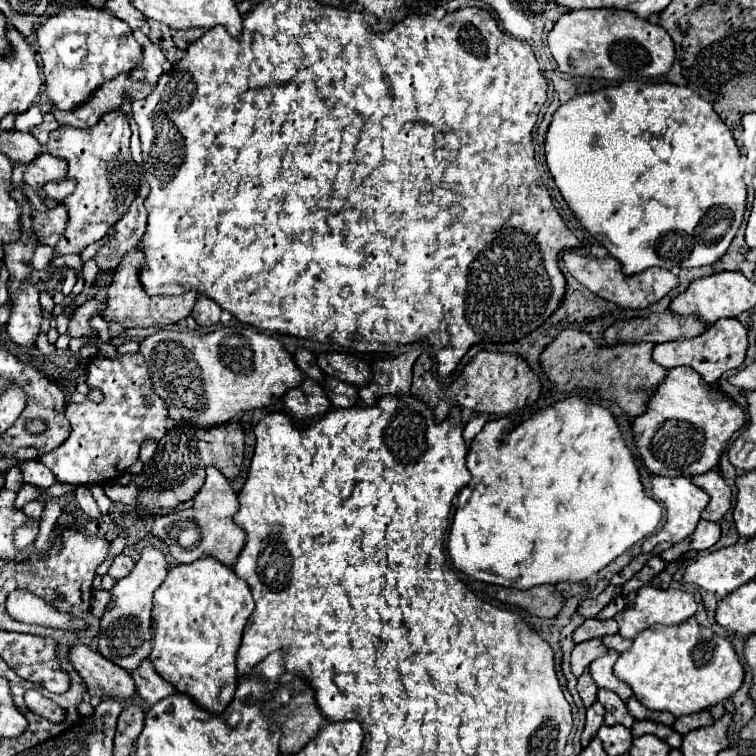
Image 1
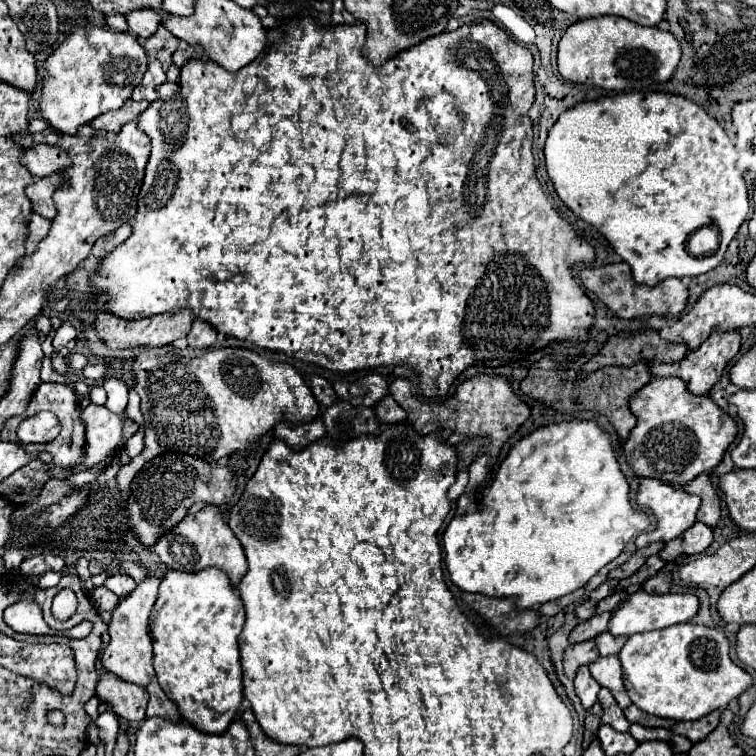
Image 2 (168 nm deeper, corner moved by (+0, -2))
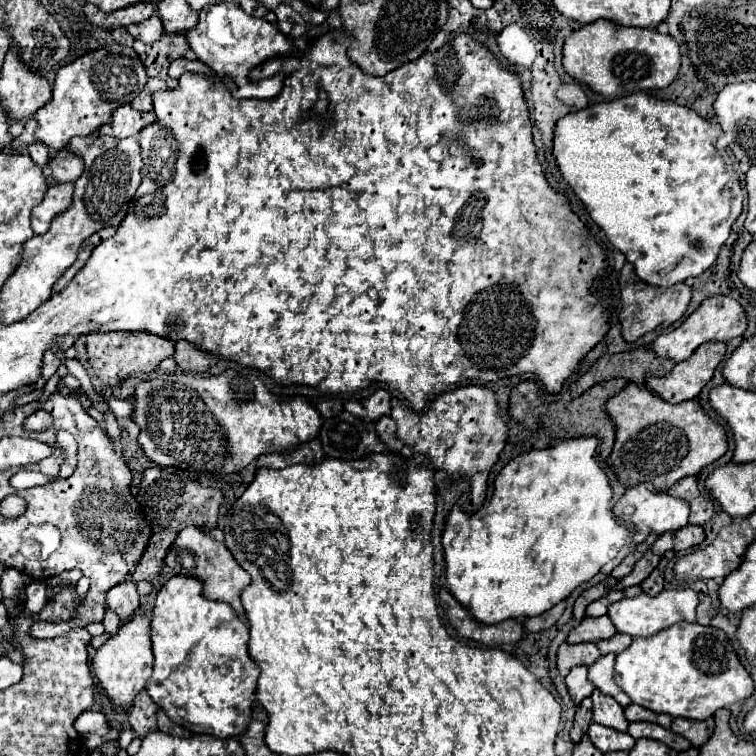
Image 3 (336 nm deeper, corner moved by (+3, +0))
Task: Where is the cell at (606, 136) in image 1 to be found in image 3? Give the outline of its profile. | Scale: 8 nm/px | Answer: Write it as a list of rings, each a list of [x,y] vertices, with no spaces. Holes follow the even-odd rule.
[[[631,93],[559,119],[553,133],[553,157],[591,219],[607,233],[611,245],[633,263],[637,277],[649,285],[671,287],[687,277],[701,275],[715,263],[731,225],[741,215],[745,195],[739,173],[729,152],[717,149],[715,143],[717,129],[697,111],[647,93]]]

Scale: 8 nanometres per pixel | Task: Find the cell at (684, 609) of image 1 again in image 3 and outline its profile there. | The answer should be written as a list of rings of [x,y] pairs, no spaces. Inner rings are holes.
[[[673,589],[673,591],[661,591],[655,597],[647,593],[641,593],[633,599],[623,597],[621,601],[611,603],[607,615],[613,621],[617,633],[627,633],[631,637],[649,637],[649,635],[659,633],[665,627],[671,627],[673,623],[695,621],[697,605],[699,605],[699,597],[693,589]]]

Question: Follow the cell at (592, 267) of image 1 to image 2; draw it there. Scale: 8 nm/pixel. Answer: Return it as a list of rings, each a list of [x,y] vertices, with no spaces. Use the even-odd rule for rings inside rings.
[[[618,263],[618,265],[604,265],[598,269],[584,269],[580,271],[580,281],[582,285],[596,293],[596,297],[608,305],[608,309],[618,315],[620,319],[638,319],[638,317],[648,317],[648,315],[666,315],[666,317],[676,317],[684,311],[686,301],[688,301],[688,289],[686,285],[676,279],[670,277],[654,287],[646,287],[646,285],[638,285],[632,279],[630,267],[626,263]]]

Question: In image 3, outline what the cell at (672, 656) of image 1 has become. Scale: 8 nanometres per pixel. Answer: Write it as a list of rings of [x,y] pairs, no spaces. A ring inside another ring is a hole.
[[[689,621],[675,623],[653,637],[635,637],[633,643],[617,655],[615,679],[617,685],[631,697],[633,703],[655,713],[667,713],[685,719],[707,719],[717,709],[731,707],[733,703],[747,699],[755,687],[753,679],[739,663],[737,653],[733,651],[725,631]]]

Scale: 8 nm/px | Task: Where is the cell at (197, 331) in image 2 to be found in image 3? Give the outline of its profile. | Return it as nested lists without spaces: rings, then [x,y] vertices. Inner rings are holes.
[[[179,341],[175,345],[175,361],[183,371],[201,373],[201,371],[207,371],[209,365],[217,361],[217,355],[207,355],[205,351],[199,351],[199,347],[195,347],[193,343]]]

